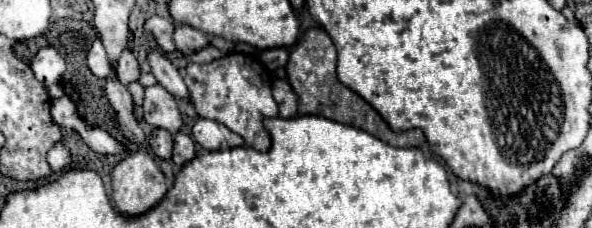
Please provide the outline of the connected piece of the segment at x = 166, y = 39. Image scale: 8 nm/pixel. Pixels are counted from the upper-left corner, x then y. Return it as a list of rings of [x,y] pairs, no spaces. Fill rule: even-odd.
[[[151,16],[145,22],[145,32],[149,32],[149,34],[155,36],[157,46],[163,52],[175,52],[173,30],[175,30],[175,24],[169,22],[169,20],[165,20],[165,18],[161,18],[161,16]]]

